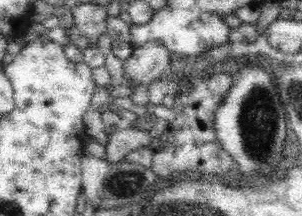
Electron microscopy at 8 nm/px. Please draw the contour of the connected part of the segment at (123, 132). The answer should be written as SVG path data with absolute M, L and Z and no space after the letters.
M118 127L108 134L105 160L110 165L121 162L132 151L144 147L150 148L152 138L149 132L142 132L138 128L123 129Z

